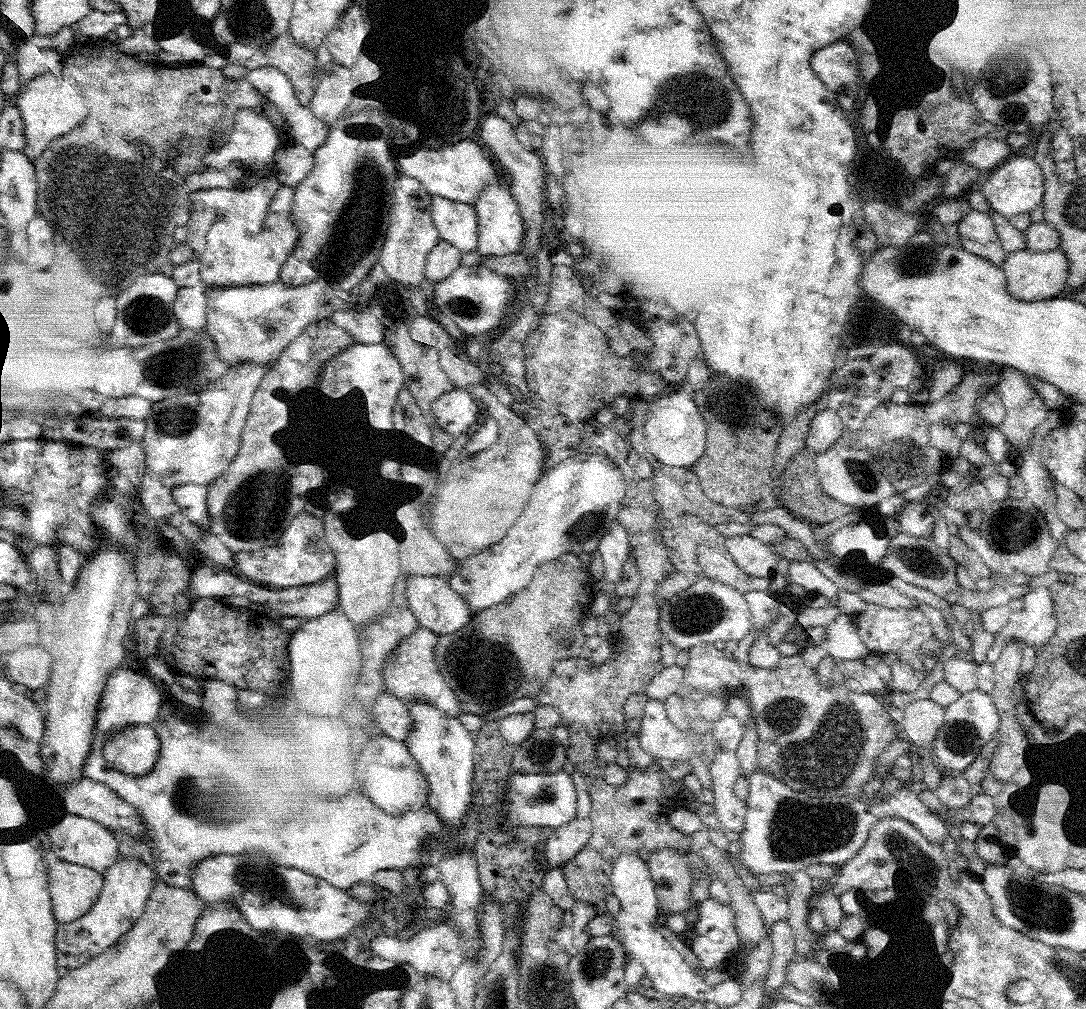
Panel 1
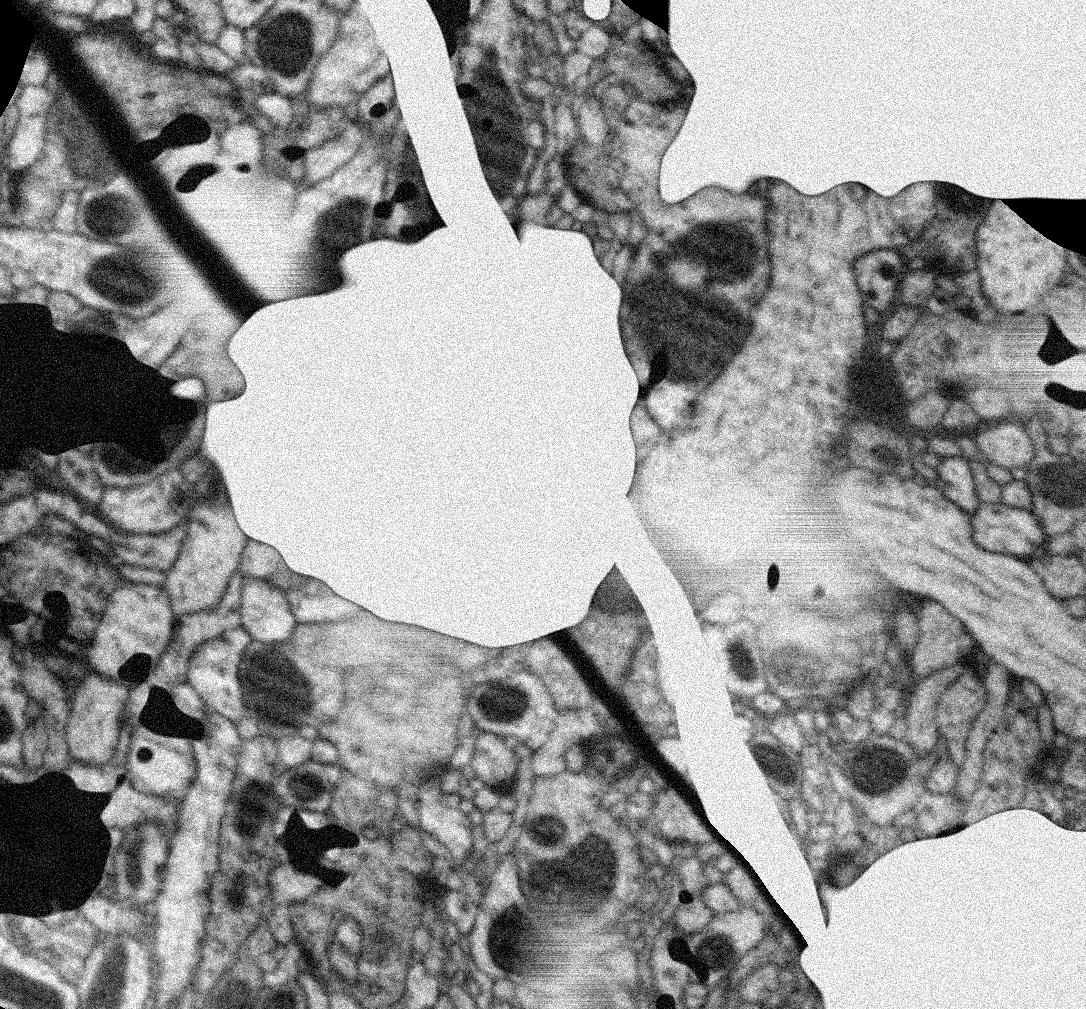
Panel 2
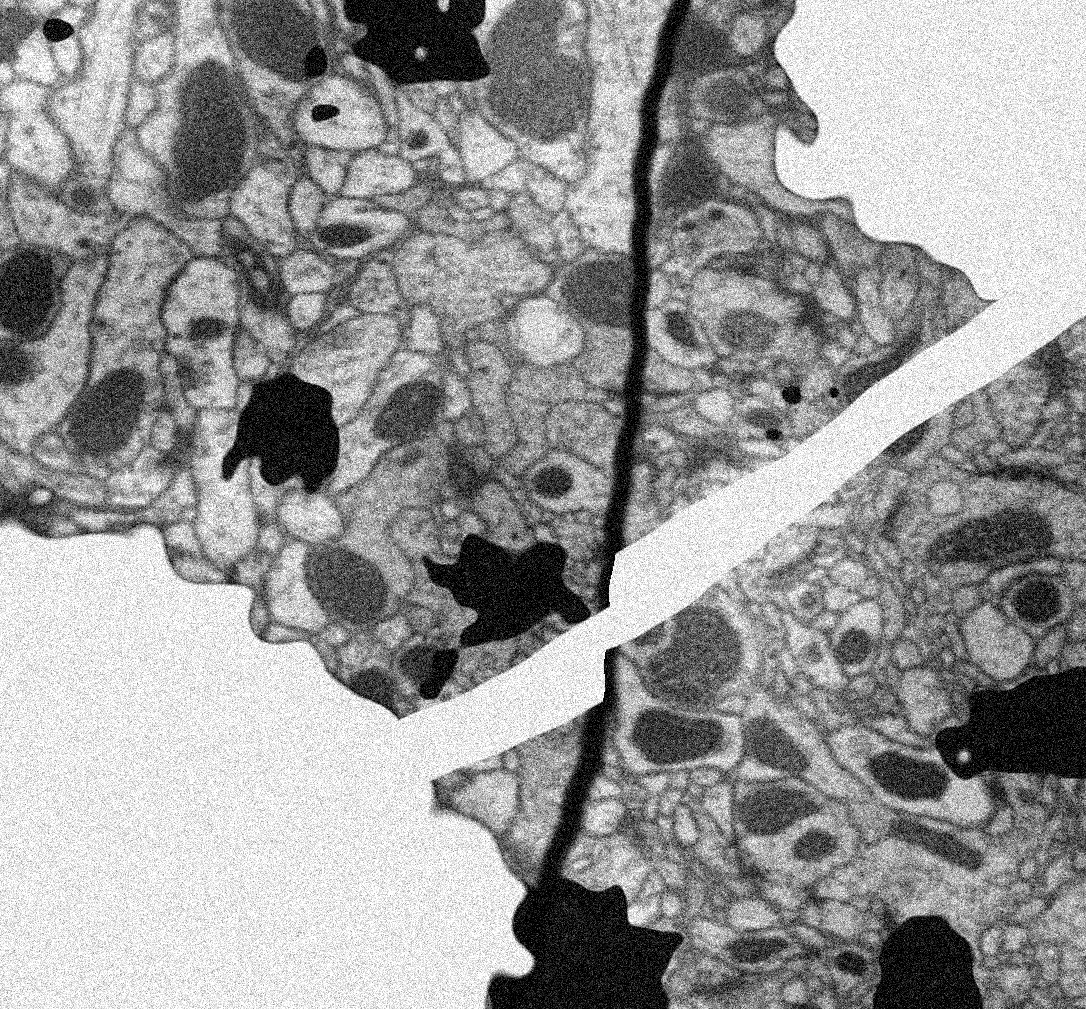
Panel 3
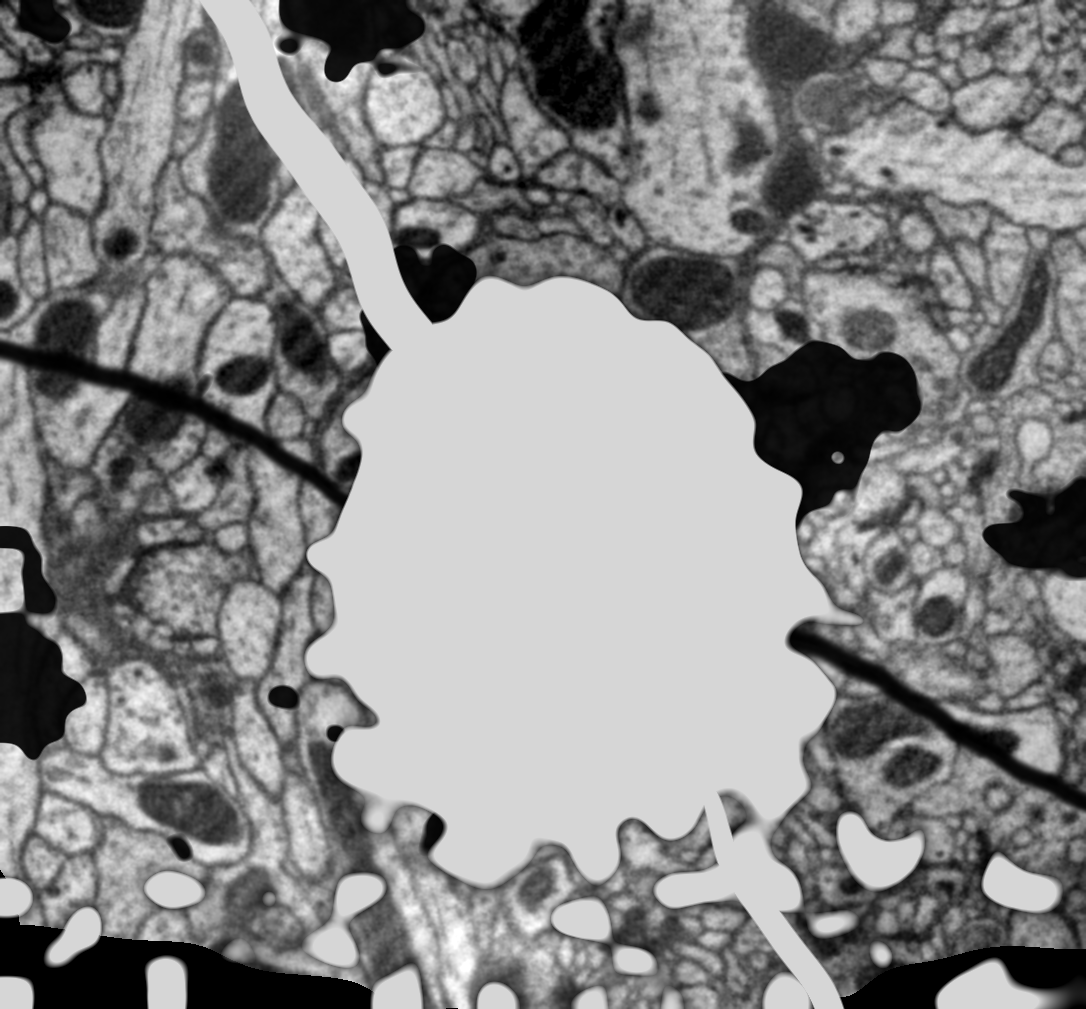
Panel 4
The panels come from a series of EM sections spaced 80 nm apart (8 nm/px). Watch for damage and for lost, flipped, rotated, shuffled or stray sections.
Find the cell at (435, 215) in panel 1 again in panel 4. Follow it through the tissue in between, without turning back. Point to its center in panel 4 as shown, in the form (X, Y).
(395, 163)

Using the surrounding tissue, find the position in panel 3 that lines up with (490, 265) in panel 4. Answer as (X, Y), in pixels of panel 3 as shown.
(422, 260)

